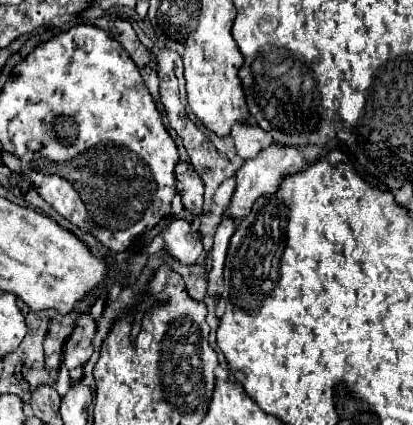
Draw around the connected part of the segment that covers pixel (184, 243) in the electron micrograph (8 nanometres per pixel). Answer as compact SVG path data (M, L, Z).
M173 219L165 227L165 251L183 265L195 265L205 253L201 233L193 231L187 219Z

